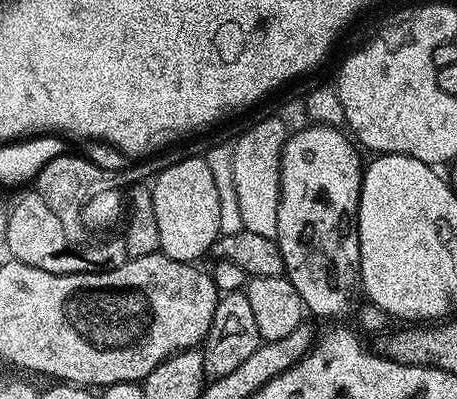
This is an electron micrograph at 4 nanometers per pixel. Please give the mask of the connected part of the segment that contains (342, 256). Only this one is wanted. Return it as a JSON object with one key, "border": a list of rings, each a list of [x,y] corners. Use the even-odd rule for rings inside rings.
{"border":[[[308,123],[308,128],[303,128],[300,132],[292,131],[287,137],[283,147],[283,157],[281,158],[281,198],[277,208],[277,234],[275,240],[279,244],[279,249],[283,255],[283,266],[287,279],[293,282],[297,294],[301,294],[306,311],[315,316],[343,316],[351,308],[351,299],[357,296],[357,277],[359,274],[359,195],[363,185],[363,174],[365,171],[364,161],[359,161],[360,149],[353,143],[352,137],[346,131],[341,131],[338,127],[330,124]]]}

